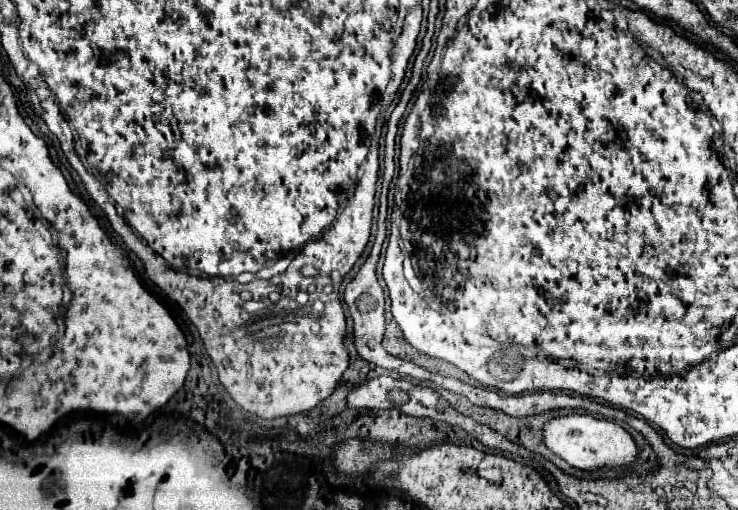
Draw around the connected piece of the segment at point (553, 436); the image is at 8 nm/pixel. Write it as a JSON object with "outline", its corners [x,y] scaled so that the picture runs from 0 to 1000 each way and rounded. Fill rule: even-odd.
{"outline":[[[770,812],[745,820],[734,839],[734,871],[753,894],[767,902],[772,914],[780,914],[786,922],[808,922],[816,914],[848,914],[851,906],[856,906],[856,894],[864,890],[856,855],[840,831],[808,820],[802,812]]]}

